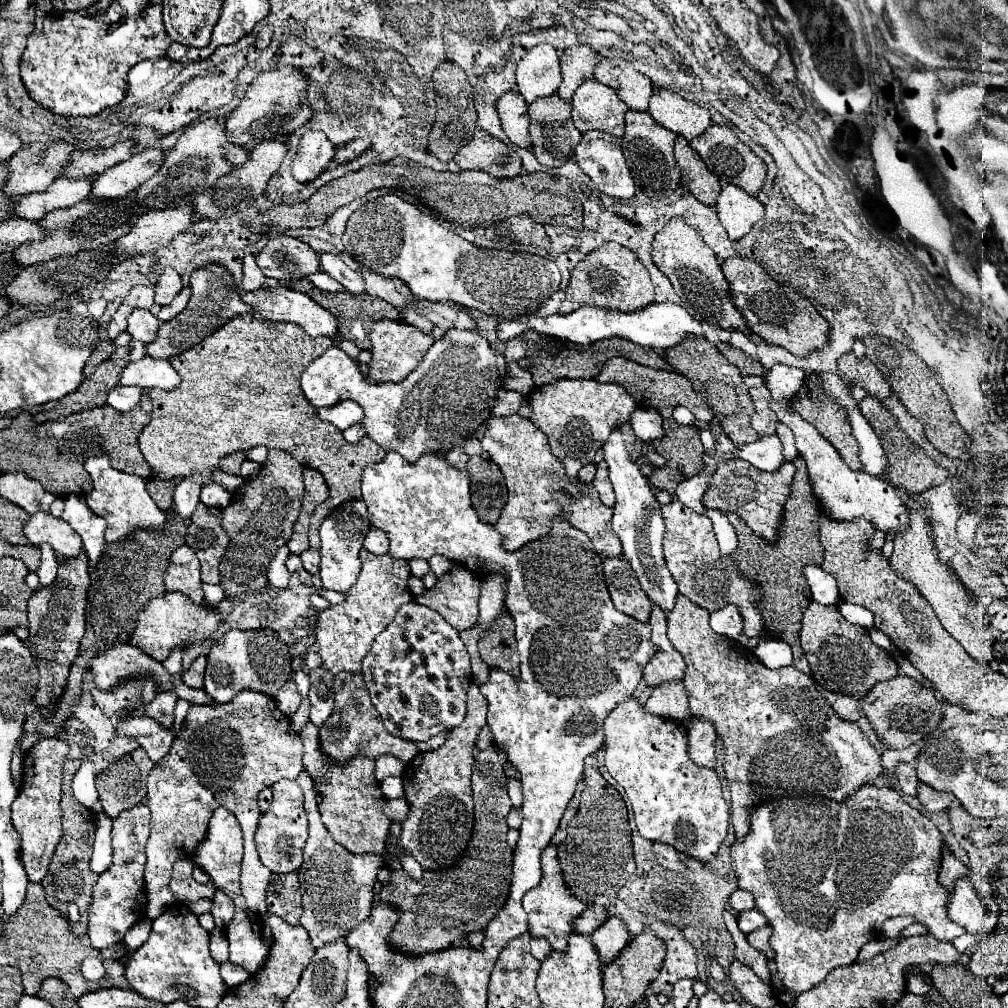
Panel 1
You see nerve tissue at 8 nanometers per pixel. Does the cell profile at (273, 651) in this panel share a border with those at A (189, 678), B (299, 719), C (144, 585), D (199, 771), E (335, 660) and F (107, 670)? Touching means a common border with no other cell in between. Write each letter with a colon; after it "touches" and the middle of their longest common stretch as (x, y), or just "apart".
A: touches (204, 670)
B: apart
C: apart
D: touches (243, 689)
E: apart
F: touches (210, 696)

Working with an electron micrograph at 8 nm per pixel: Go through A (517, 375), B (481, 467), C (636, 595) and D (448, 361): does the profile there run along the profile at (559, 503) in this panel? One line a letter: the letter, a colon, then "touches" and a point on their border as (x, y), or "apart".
A: touches (517, 391)
B: touches (505, 484)
C: touches (611, 556)
D: touches (491, 411)

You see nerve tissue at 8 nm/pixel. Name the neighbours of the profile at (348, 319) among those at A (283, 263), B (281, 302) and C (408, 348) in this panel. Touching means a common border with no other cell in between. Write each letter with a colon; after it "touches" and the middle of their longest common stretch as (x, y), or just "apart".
A: touches (296, 280)
B: touches (316, 303)
C: touches (374, 323)

